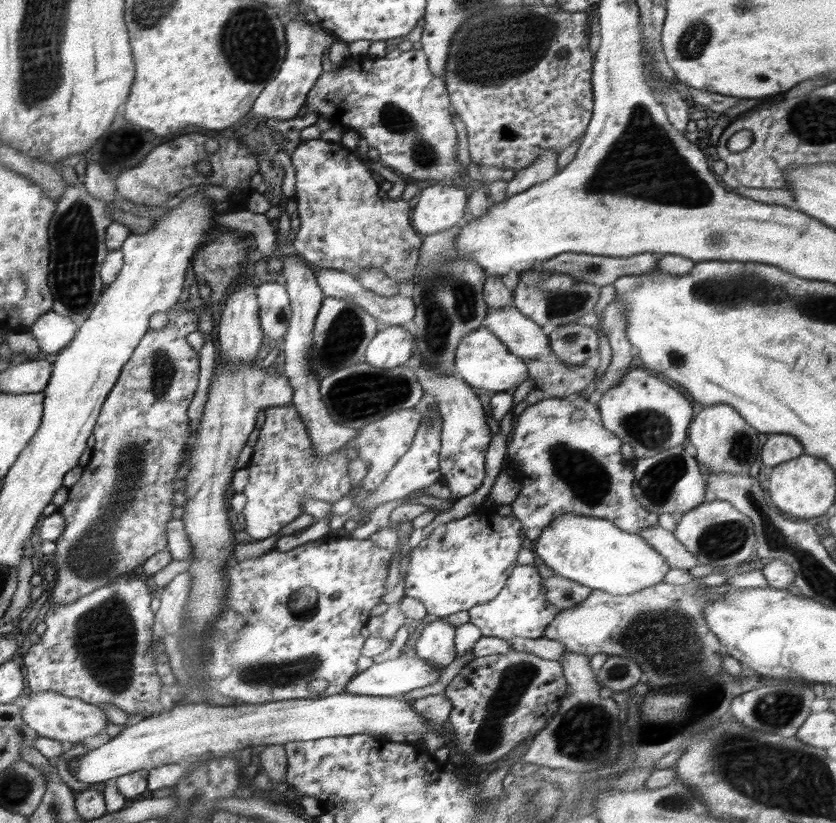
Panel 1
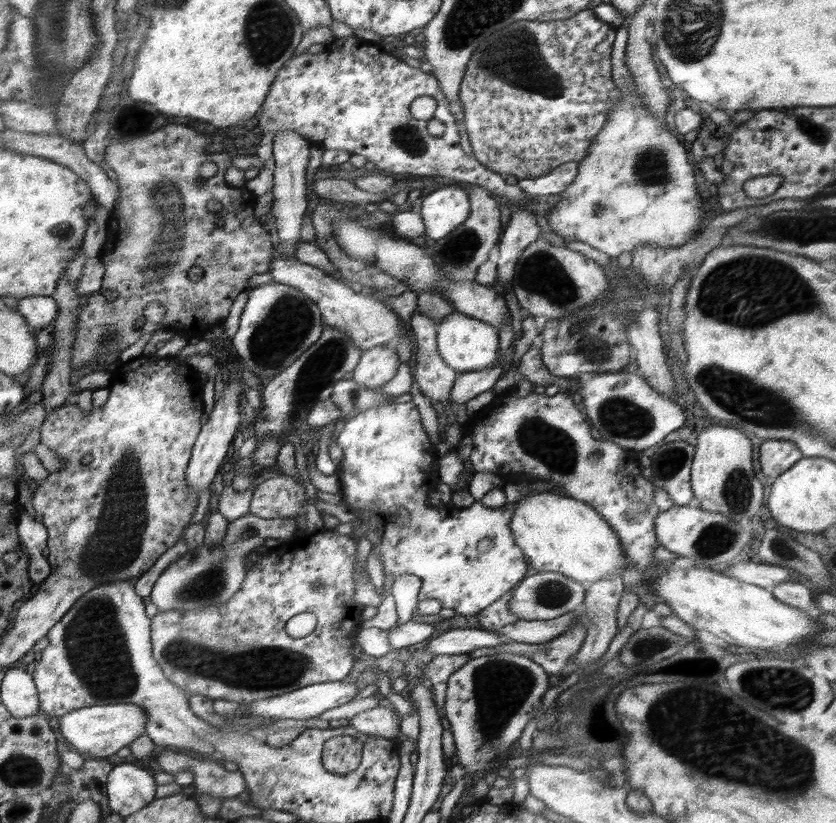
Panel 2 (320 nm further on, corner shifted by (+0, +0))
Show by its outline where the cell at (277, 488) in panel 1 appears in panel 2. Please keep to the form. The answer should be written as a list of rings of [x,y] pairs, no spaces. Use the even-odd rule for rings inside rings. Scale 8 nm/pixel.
[[[284,475],[267,479],[253,492],[249,512],[265,519],[301,516],[306,503],[305,489],[294,477]]]

